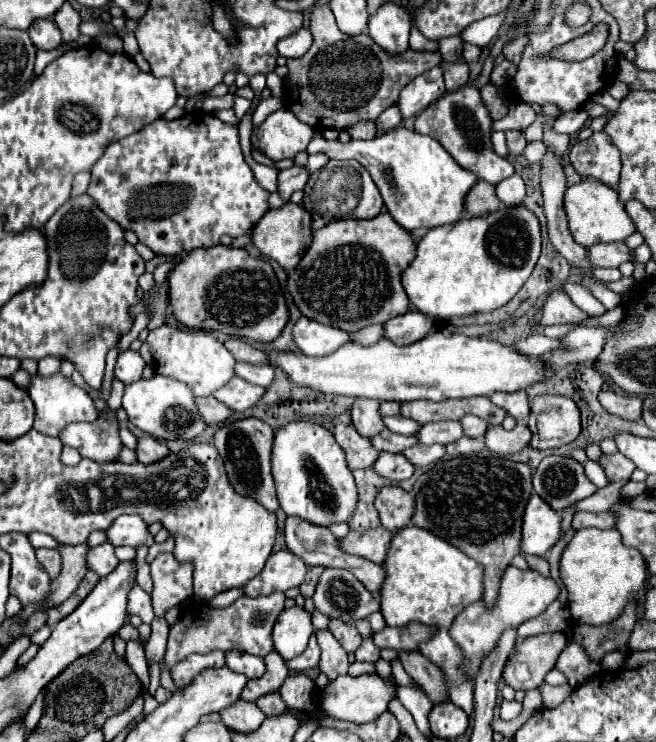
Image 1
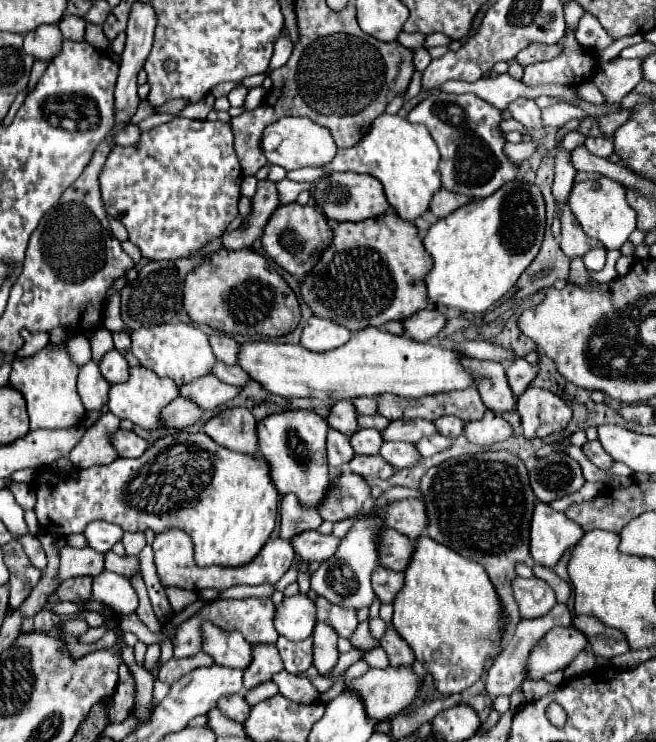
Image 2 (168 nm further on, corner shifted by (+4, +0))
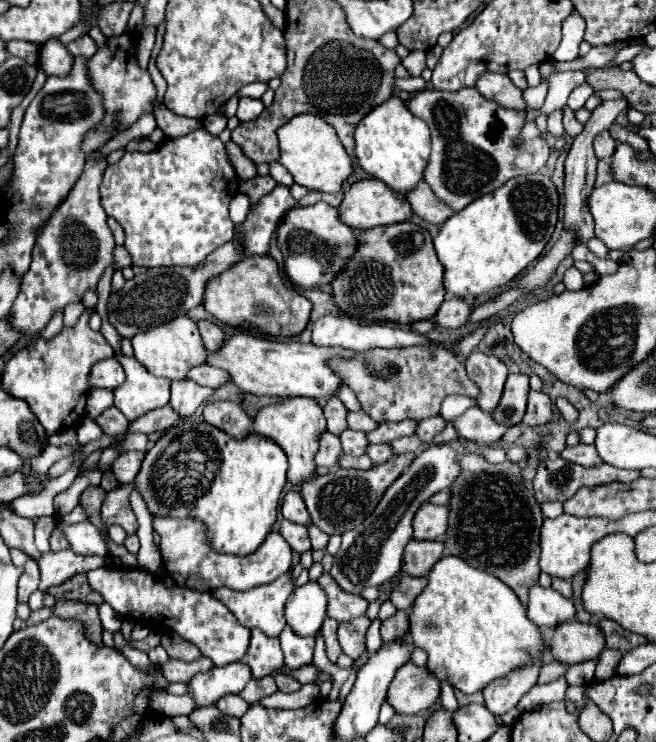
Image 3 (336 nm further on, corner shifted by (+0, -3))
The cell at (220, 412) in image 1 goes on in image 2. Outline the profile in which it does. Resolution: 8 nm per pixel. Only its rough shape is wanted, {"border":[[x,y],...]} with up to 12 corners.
{"border":[[176,398],[164,410],[170,428],[188,428],[202,418],[190,398]]}

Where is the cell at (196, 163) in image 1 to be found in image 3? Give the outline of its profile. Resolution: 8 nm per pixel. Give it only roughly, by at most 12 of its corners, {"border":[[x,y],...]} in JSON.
{"border":[[204,127],[100,183],[138,267],[196,267],[234,235],[238,175]]}

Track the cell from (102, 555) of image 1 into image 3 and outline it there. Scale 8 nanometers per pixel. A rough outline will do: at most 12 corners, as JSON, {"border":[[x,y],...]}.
{"border":[[70,549],[42,553],[40,591],[88,573],[108,557],[80,557]]}

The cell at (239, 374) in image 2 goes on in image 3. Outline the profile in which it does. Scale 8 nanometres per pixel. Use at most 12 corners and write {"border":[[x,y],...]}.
{"border":[[206,363],[188,371],[188,379],[202,387],[228,383],[228,373]]}

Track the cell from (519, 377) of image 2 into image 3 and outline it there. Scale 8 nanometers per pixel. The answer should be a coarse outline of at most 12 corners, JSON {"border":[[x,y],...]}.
{"border":[[510,375],[490,413],[504,427],[520,425],[528,375]]}

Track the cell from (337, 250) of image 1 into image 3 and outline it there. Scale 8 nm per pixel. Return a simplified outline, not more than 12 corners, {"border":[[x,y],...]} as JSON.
{"border":[[360,231],[332,281],[352,317],[416,323],[442,305],[430,233]]}

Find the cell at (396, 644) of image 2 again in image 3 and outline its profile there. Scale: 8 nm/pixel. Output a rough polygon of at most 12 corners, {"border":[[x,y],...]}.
{"border":[[396,611],[382,621],[384,641],[408,633],[408,613]]}

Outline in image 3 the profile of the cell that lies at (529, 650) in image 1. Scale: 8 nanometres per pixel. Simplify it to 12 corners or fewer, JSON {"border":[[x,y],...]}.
{"border":[[598,625],[556,627],[554,659],[574,665],[598,659],[606,641]]}

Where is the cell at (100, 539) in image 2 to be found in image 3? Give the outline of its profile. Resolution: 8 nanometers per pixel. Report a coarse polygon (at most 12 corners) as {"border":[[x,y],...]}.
{"border":[[54,515],[70,549],[80,555],[108,553],[102,531],[90,521],[68,525]]}

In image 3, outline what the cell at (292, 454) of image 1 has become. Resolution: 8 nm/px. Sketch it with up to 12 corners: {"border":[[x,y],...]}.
{"border":[[316,399],[266,405],[254,431],[288,455],[288,481],[316,475],[324,413]]}

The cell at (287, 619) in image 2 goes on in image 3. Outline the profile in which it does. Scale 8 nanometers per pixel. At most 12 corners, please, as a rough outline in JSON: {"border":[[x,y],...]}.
{"border":[[316,581],[296,587],[286,621],[316,635],[326,617],[326,593]]}

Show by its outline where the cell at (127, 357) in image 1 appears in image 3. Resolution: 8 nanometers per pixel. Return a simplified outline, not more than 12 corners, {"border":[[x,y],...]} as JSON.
{"border":[[104,359],[90,371],[90,387],[124,383],[118,361]]}

